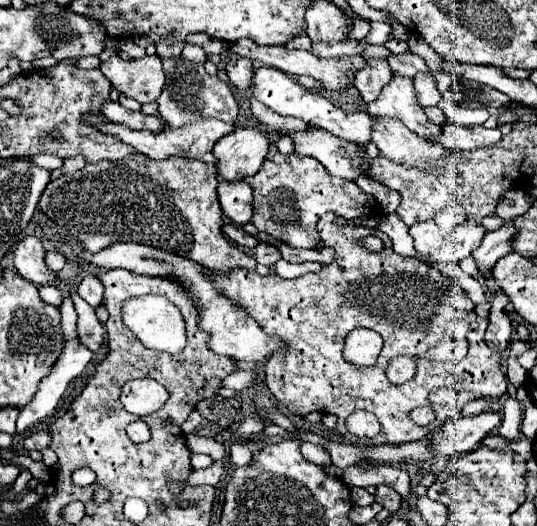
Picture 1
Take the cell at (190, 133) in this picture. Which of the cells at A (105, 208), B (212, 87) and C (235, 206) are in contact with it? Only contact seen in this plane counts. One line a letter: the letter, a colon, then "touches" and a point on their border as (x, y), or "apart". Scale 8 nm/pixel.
A: touches (175, 156)
B: touches (200, 120)
C: apart

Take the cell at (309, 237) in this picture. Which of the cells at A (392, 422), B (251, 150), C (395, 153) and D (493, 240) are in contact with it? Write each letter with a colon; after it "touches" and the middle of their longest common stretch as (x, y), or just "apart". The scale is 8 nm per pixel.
A: touches (318, 221)
B: touches (261, 164)
C: apart
D: apart

